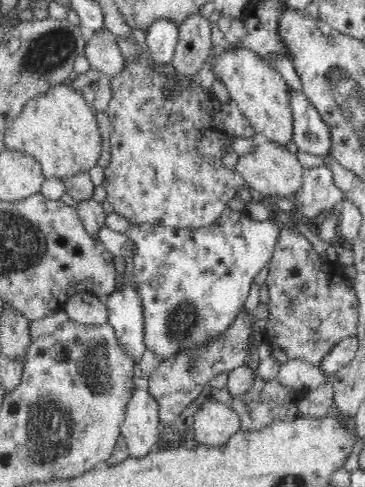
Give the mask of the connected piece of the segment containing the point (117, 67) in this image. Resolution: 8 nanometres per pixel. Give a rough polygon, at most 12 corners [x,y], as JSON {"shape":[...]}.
{"shape":[[95,32],[83,55],[93,69],[110,77],[124,64],[115,36]]}

